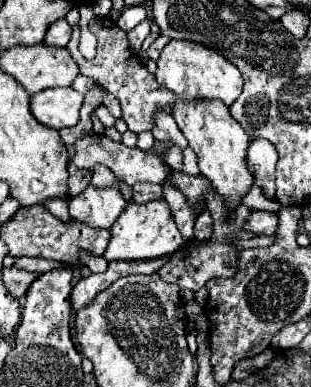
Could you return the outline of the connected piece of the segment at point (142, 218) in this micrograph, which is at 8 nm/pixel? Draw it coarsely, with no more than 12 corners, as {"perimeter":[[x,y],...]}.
{"perimeter":[[165,200],[129,202],[105,258],[149,260],[185,244]]}

